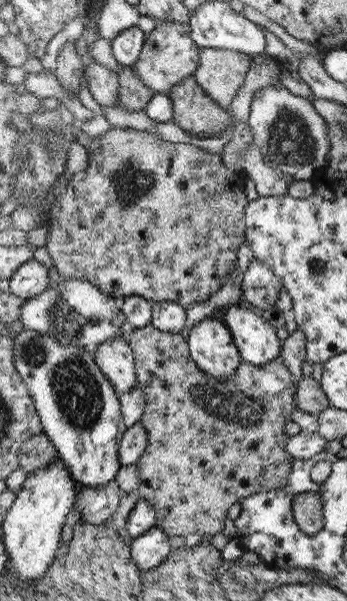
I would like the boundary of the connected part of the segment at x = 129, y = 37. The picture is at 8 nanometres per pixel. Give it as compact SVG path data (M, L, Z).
M134 26L123 31L112 41L114 56L123 68L137 65L148 38L149 34L144 29Z

